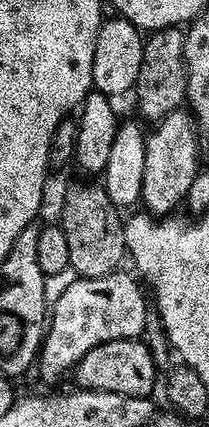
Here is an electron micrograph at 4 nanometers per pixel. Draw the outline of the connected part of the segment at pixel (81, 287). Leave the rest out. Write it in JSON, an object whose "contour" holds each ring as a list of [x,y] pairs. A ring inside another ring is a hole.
{"contour":[[[114,273],[94,279],[74,278],[74,283],[67,284],[54,303],[52,300],[47,330],[39,352],[43,382],[59,382],[68,371],[70,374],[71,369],[76,368],[77,362],[86,353],[106,339],[136,339],[142,334],[140,331],[145,327],[146,292],[132,274],[121,274]]]}

